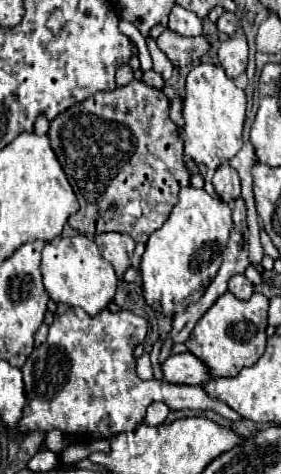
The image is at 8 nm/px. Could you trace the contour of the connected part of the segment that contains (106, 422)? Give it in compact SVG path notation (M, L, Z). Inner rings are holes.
M69 308L63 316L55 316L49 326L47 340L33 350L21 368L29 404L19 424L21 432L59 428L77 440L111 438L117 432L129 432L143 424L145 410L151 402L161 400L173 410L213 410L223 418L243 420L239 412L225 402L211 398L203 386L177 386L167 382L143 382L135 374L133 350L147 334L147 320L127 310L103 310L91 318L81 308Z

